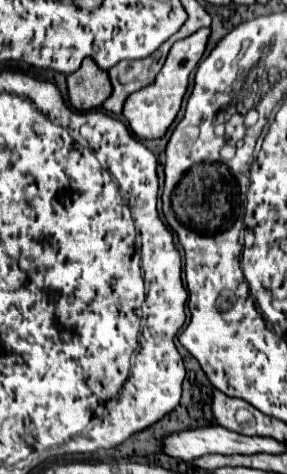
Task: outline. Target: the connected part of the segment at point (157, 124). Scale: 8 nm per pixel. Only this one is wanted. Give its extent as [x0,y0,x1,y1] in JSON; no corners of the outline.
[123,28,209,140]

